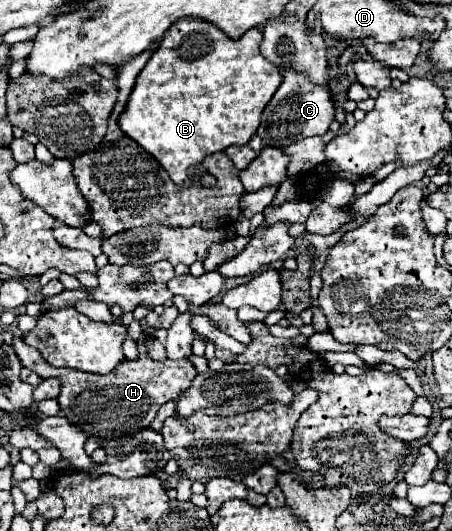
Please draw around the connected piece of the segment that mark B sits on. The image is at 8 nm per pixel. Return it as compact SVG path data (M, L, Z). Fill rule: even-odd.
M178 20L168 28L160 46L138 74L128 104L118 116L118 126L126 136L150 152L176 184L194 184L190 170L200 168L208 154L226 150L232 144L246 144L256 134L264 106L282 84L278 66L270 64L260 54L260 40L262 32L258 28L250 28L238 40L232 40L214 24L202 20Z

